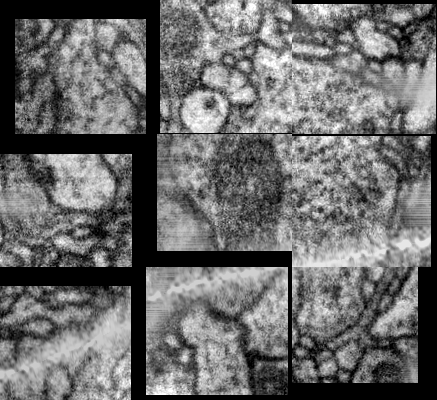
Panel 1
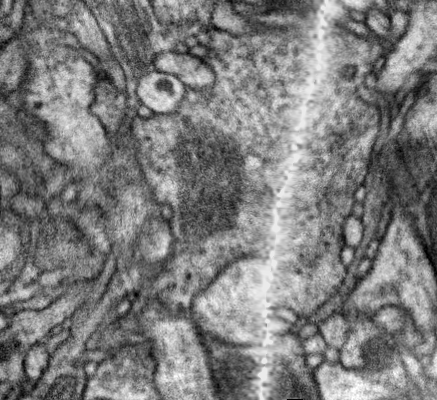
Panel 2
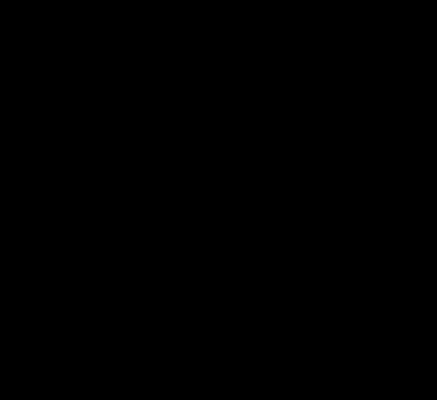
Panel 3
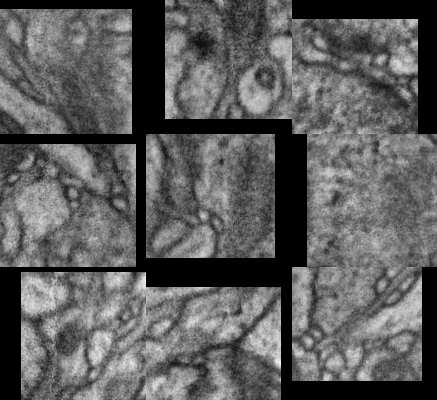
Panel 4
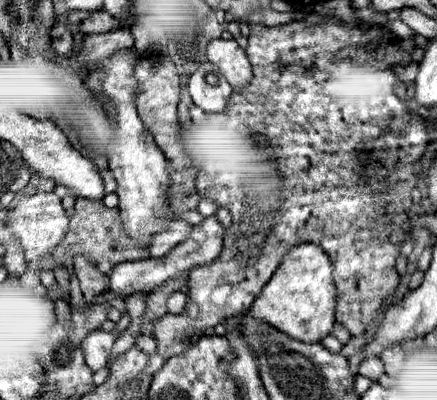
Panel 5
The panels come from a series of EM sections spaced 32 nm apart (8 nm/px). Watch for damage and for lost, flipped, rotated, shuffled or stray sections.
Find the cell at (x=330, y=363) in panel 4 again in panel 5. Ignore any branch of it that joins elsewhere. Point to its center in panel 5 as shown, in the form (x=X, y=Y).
(x=372, y=369)

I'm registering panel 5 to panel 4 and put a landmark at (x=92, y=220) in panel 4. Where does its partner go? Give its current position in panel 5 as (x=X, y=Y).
(x=87, y=223)

